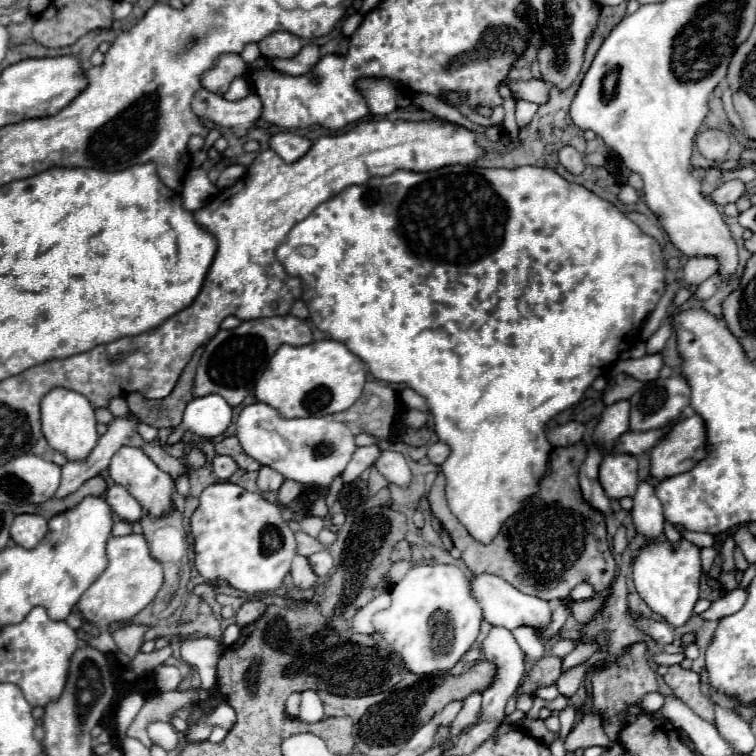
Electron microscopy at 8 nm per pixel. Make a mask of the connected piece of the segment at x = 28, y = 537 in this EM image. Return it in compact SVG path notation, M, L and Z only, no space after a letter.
M20 514L12 520L10 536L18 546L30 550L30 548L36 548L36 544L46 534L46 524L48 524L48 520L44 516Z

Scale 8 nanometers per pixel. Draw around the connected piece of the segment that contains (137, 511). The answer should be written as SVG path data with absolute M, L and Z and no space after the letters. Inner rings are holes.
M118 484L110 486L104 496L106 496L108 504L112 506L112 510L114 510L114 514L116 514L118 518L122 518L122 520L126 520L126 522L136 522L136 520L140 520L140 516L142 516L142 506L138 504L138 500L136 500L124 486L118 486Z

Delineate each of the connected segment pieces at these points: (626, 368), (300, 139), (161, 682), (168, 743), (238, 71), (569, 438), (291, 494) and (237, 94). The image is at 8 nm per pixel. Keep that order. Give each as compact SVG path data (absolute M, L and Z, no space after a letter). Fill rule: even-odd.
M656 352L656 354L646 354L642 358L636 358L636 360L632 360L632 358L618 360L614 366L614 372L616 374L626 372L642 382L652 382L658 378L658 372L662 366L664 366L664 356L662 356L662 352Z
M278 132L270 138L270 148L288 164L302 158L306 154L306 148L310 148L310 144L312 142L308 138L290 132Z
M162 664L162 666L158 666L154 670L154 674L156 674L156 684L158 684L158 688L162 692L176 690L180 686L180 682L182 682L182 676L180 676L178 668L172 668L172 666L164 666Z
M156 720L148 726L148 736L154 744L162 746L164 750L174 750L180 742L180 734L174 730L174 726L162 720Z
M222 54L218 58L218 62L202 76L202 86L208 90L208 92L214 92L214 94L224 94L232 80L242 76L246 70L246 62L242 60L242 56L238 54Z
M568 422L564 426L558 426L548 432L548 442L558 448L558 446L572 446L580 442L584 436L584 424L580 422Z
M284 480L282 488L278 490L278 500L280 504L290 504L298 494L302 492L302 484L300 482L294 482L294 480Z
M244 78L239 79L239 85L233 85L231 93L224 94L226 100L242 100L249 94L248 84Z

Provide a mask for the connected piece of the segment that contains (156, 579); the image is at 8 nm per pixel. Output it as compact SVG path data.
M142 534L112 536L106 546L108 568L104 574L82 594L78 608L90 622L130 622L144 606L148 606L162 586L162 564L150 554Z

